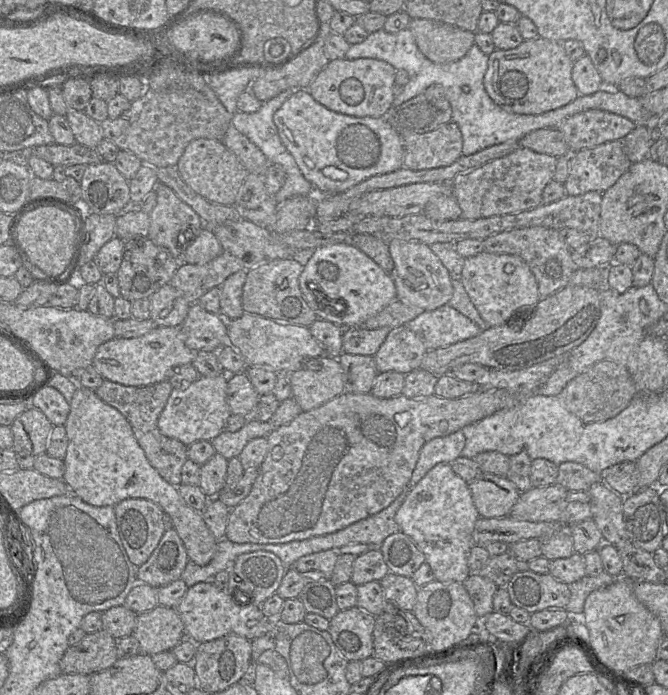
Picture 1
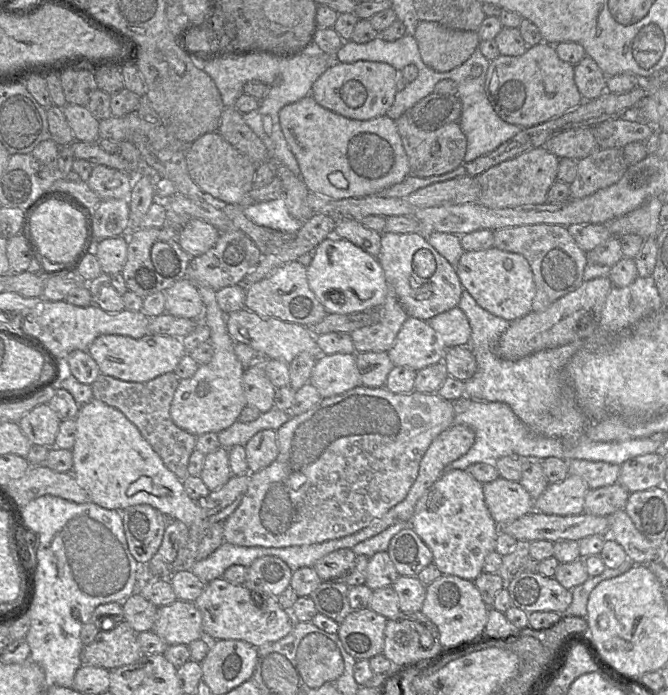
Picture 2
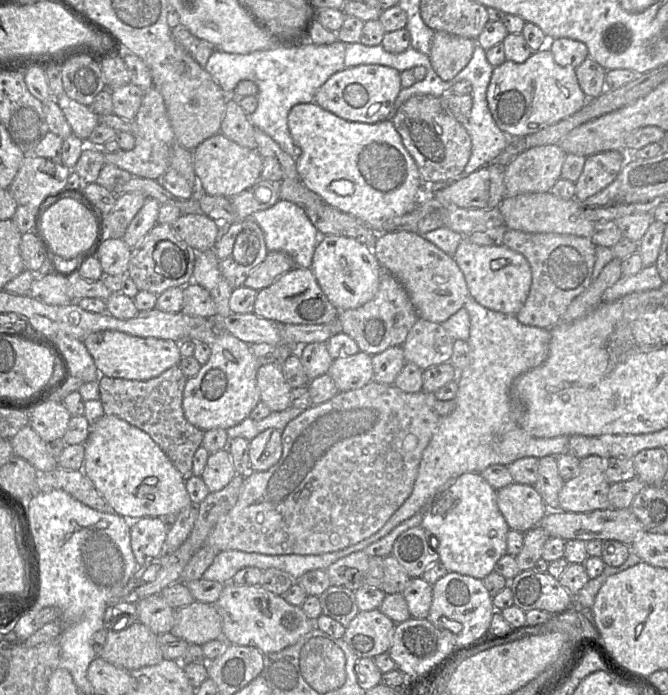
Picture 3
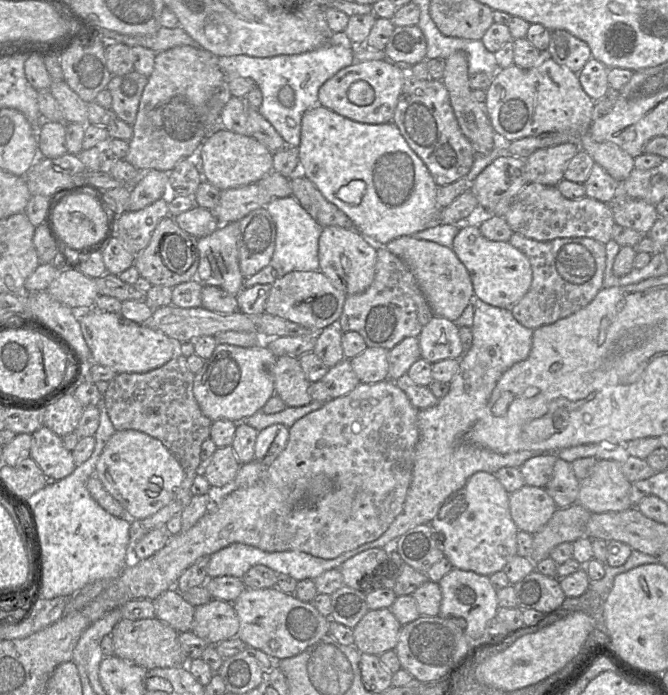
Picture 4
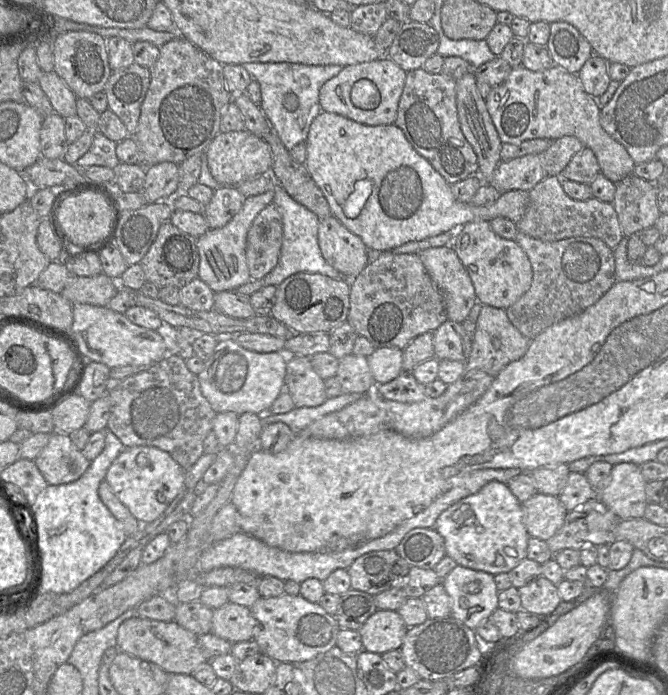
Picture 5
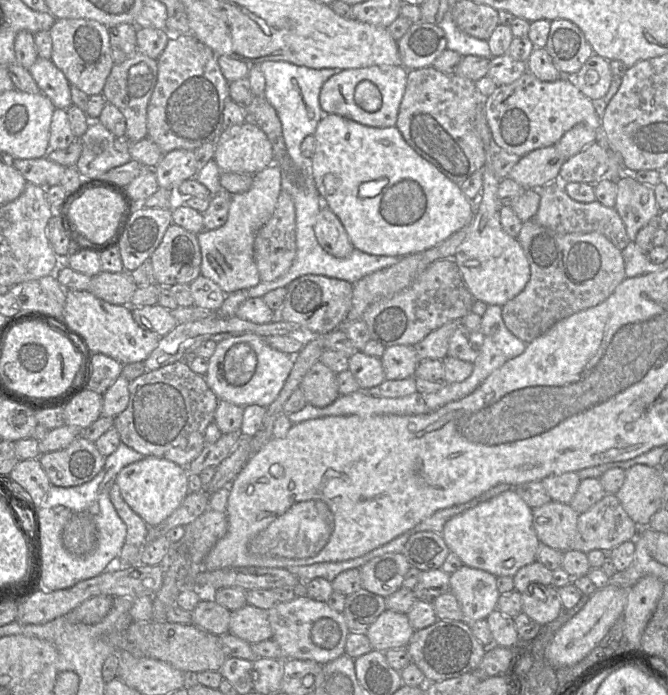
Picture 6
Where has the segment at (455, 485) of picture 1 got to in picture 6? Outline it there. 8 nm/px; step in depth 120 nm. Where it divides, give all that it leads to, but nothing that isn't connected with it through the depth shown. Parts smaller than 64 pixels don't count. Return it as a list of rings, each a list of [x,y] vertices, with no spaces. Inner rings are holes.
[[[513,488],[452,517],[441,535],[463,565],[487,571],[496,577],[513,577],[520,568],[535,562],[540,544],[533,526],[532,508]]]

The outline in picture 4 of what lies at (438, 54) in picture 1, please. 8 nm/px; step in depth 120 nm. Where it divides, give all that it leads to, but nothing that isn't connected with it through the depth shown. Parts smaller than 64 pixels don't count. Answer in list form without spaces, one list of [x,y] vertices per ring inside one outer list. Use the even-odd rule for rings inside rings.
[[[457,51],[445,59],[445,69],[441,80],[449,92],[450,104],[454,110],[459,127],[465,137],[472,144],[477,154],[485,155],[499,143],[496,132],[485,111],[485,103],[480,104],[475,101],[469,86],[469,74],[466,53]]]

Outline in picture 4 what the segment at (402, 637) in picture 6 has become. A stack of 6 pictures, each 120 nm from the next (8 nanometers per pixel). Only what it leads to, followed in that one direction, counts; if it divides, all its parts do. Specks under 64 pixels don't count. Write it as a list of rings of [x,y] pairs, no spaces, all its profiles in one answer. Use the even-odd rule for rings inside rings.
[[[389,608],[368,610],[354,626],[353,646],[360,653],[380,655],[394,650],[402,625]]]

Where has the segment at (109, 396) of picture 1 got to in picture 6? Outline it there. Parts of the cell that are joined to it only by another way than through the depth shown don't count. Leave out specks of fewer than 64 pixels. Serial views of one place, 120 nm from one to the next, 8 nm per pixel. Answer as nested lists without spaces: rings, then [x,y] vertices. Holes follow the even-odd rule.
[[[179,360],[172,364],[168,364],[166,366],[162,366],[158,369],[147,371],[139,377],[131,380],[129,382],[129,393],[130,398],[128,405],[124,411],[114,417],[114,425],[113,427],[117,429],[119,432],[121,441],[126,444],[128,447],[131,447],[135,451],[141,453],[144,456],[156,456],[160,458],[165,458],[170,460],[182,467],[187,467],[194,459],[198,457],[198,455],[202,452],[205,447],[205,430],[206,427],[214,421],[214,414],[217,409],[219,399],[216,394],[209,388],[205,375],[200,375],[191,370],[191,368]]]

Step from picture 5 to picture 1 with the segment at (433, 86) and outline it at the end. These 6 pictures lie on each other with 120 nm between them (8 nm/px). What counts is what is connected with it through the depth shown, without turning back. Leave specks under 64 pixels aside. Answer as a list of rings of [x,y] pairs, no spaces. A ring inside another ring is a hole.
[[[453,121],[427,133],[402,135],[401,138],[404,145],[403,166],[409,170],[446,167],[462,156],[463,136]]]

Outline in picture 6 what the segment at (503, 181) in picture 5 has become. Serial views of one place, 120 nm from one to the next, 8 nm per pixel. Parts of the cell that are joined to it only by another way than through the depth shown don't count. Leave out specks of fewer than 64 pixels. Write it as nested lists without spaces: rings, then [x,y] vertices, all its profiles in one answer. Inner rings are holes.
[[[555,145],[536,149],[521,157],[508,178],[526,189],[540,189],[559,180],[560,169],[565,161]]]

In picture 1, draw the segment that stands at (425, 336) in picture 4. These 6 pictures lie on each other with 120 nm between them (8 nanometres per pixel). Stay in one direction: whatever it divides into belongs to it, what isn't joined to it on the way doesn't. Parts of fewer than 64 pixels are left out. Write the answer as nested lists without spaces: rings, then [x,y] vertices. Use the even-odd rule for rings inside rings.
[[[403,325],[389,332],[374,360],[379,373],[395,371],[406,375],[420,368],[427,351],[421,338]]]

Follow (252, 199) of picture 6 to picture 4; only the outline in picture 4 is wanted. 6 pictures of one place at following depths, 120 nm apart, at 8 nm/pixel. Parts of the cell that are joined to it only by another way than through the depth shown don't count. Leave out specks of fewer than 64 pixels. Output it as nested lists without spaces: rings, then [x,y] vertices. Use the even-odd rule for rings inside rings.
[[[239,221],[221,224],[213,233],[198,239],[200,262],[196,278],[203,285],[217,286],[237,295],[243,289],[243,276],[239,265],[238,237]]]

